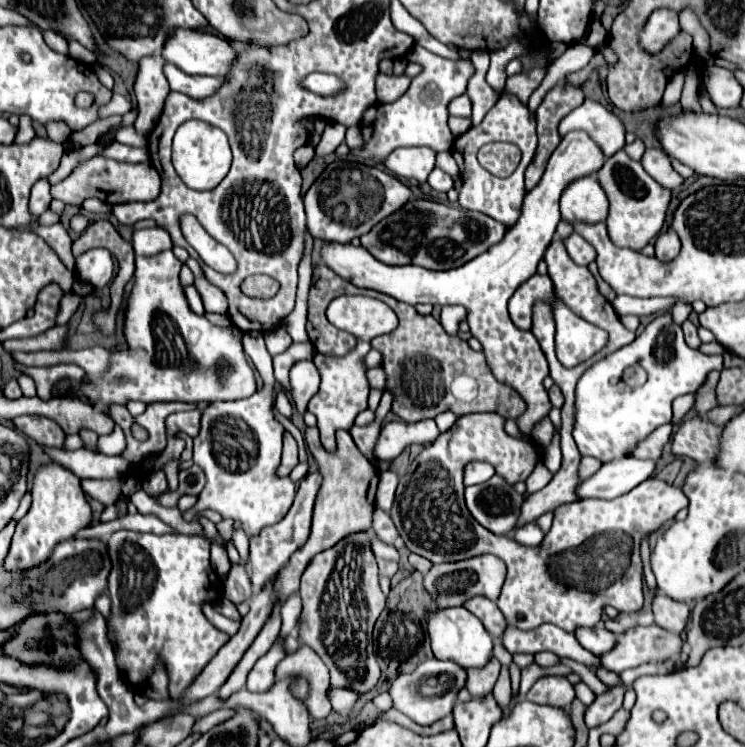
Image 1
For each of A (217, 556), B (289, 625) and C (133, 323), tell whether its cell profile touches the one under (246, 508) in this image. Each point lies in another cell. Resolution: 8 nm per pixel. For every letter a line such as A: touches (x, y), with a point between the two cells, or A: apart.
A: apart
B: apart
C: touches (247, 357)

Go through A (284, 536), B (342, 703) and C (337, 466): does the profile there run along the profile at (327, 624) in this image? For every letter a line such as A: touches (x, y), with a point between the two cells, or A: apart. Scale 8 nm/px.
A: apart
B: touches (341, 687)
C: touches (327, 549)

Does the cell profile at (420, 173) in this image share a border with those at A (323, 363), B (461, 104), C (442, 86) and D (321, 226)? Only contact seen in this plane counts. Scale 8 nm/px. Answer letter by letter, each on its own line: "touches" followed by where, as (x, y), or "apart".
A: apart
B: apart
C: touches (409, 146)
D: touches (393, 174)

